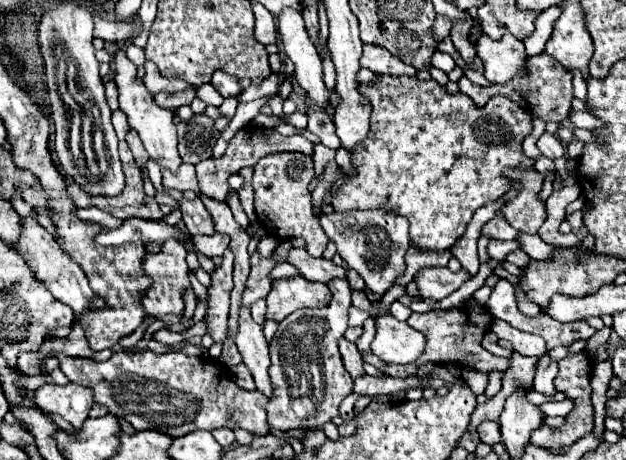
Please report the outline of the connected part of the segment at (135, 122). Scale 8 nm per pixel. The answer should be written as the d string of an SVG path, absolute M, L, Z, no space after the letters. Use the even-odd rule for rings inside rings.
M116 49L116 53L114 53L114 83L118 87L120 109L126 113L128 125L138 131L148 155L154 157L160 167L176 171L180 167L182 159L178 155L178 137L176 137L176 125L172 123L172 111L162 109L154 103L154 95L144 87L142 79L138 79L136 65L126 57L126 53L122 49Z

